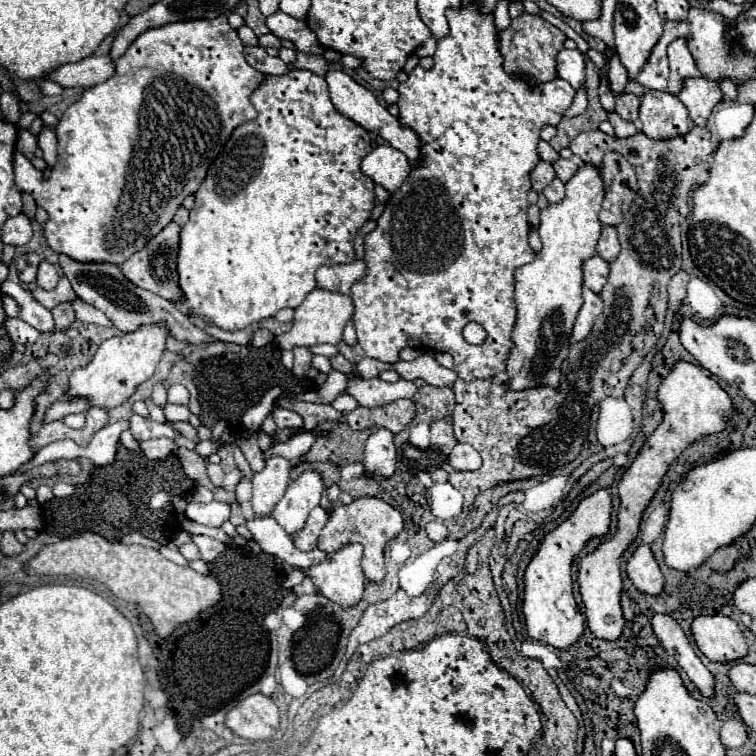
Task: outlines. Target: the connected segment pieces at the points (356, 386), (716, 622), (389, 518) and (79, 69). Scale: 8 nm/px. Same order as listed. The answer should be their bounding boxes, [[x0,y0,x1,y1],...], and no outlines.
[[346,378,418,408],[692,616,748,662],[318,498,404,582],[50,56,116,88]]

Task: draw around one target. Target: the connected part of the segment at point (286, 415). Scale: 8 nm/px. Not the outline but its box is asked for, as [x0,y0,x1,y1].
[274,408,302,428]

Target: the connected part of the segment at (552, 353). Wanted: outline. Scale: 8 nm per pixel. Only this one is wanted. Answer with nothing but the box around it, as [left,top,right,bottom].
[506,164,604,390]

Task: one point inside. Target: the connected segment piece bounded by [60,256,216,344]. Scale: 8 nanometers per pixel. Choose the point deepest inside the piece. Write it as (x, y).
(103, 285)

